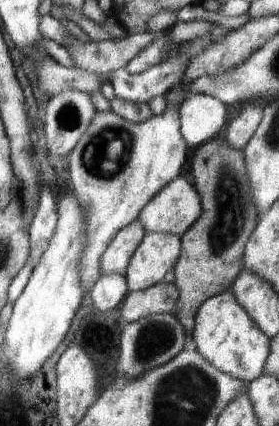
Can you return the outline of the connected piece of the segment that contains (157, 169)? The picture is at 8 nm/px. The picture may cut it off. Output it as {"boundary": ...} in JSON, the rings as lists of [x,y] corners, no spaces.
{"boundary":[[[181,105],[178,109],[174,109],[171,111],[165,111],[161,115],[155,115],[152,117],[152,119],[146,121],[146,122],[129,122],[125,118],[121,118],[114,112],[96,112],[93,116],[92,119],[89,121],[88,127],[86,128],[86,131],[84,131],[84,135],[80,136],[80,139],[78,140],[78,143],[75,145],[75,148],[69,153],[70,157],[68,157],[68,163],[69,163],[69,169],[70,169],[70,179],[72,183],[72,191],[79,197],[79,200],[83,203],[83,208],[85,211],[85,214],[87,215],[87,219],[85,220],[85,248],[83,251],[83,254],[81,255],[81,266],[80,266],[80,275],[81,275],[81,286],[83,287],[83,297],[87,294],[87,290],[91,289],[93,285],[100,279],[101,275],[101,269],[99,266],[99,259],[102,253],[104,253],[105,247],[111,242],[111,239],[113,238],[113,235],[116,235],[117,231],[120,231],[123,227],[126,227],[129,223],[132,223],[134,220],[137,219],[138,212],[141,210],[141,207],[144,207],[145,203],[148,203],[149,199],[152,199],[153,195],[156,195],[157,191],[160,191],[167,183],[170,183],[173,179],[176,179],[176,177],[181,175],[182,168],[187,165],[188,161],[188,154],[187,152],[190,152],[191,149],[188,147],[186,140],[183,138],[183,135],[181,134],[181,125],[180,125],[180,120],[179,120],[179,109],[181,108]]]}

